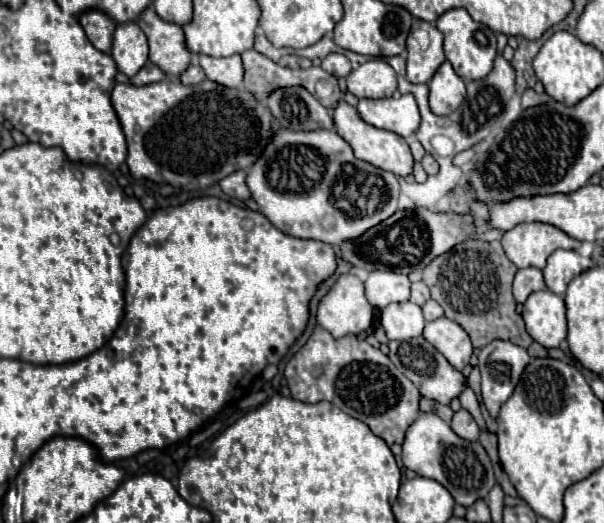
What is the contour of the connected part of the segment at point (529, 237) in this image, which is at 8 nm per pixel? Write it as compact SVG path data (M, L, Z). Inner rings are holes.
M520 223L502 235L506 257L522 267L544 269L546 259L556 249L578 249L580 241L548 223Z

